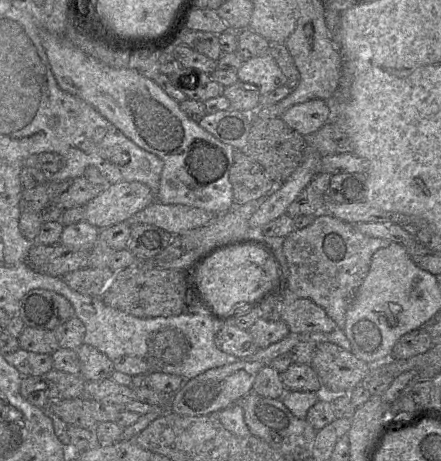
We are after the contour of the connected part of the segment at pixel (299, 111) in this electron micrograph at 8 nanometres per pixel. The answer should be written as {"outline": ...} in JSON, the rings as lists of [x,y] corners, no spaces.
{"outline":[[[309,100],[292,106],[280,118],[305,137],[317,132],[329,121],[329,108],[325,100]]]}

